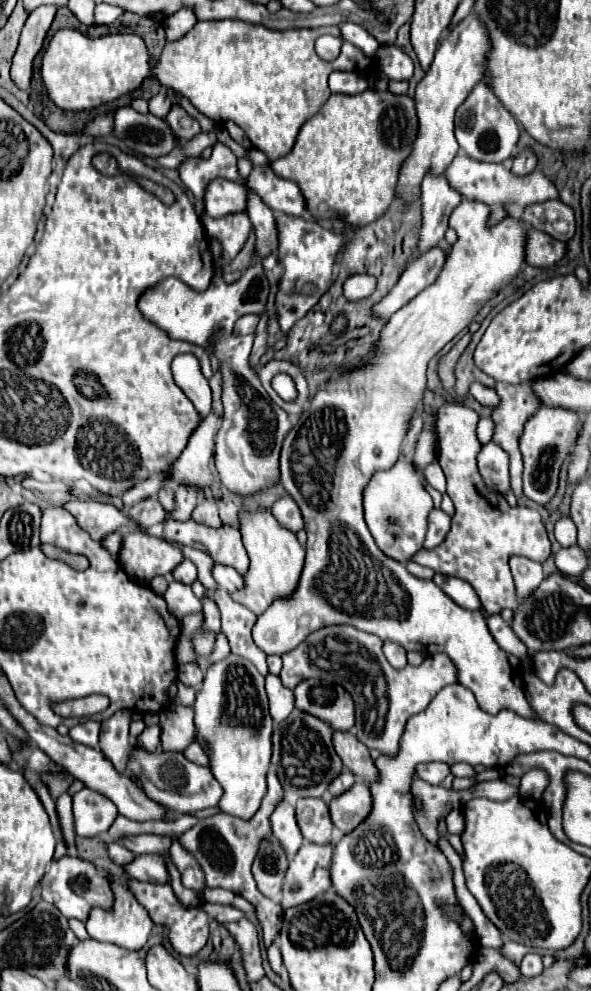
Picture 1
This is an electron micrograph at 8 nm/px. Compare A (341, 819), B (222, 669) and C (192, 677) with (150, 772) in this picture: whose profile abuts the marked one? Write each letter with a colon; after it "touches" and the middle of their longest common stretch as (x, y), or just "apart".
A: apart
B: touches (217, 783)
C: apart

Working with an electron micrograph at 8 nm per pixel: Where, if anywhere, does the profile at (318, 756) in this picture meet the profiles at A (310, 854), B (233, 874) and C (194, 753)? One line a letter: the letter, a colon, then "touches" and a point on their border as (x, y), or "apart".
A: apart
B: touches (279, 781)
C: apart

